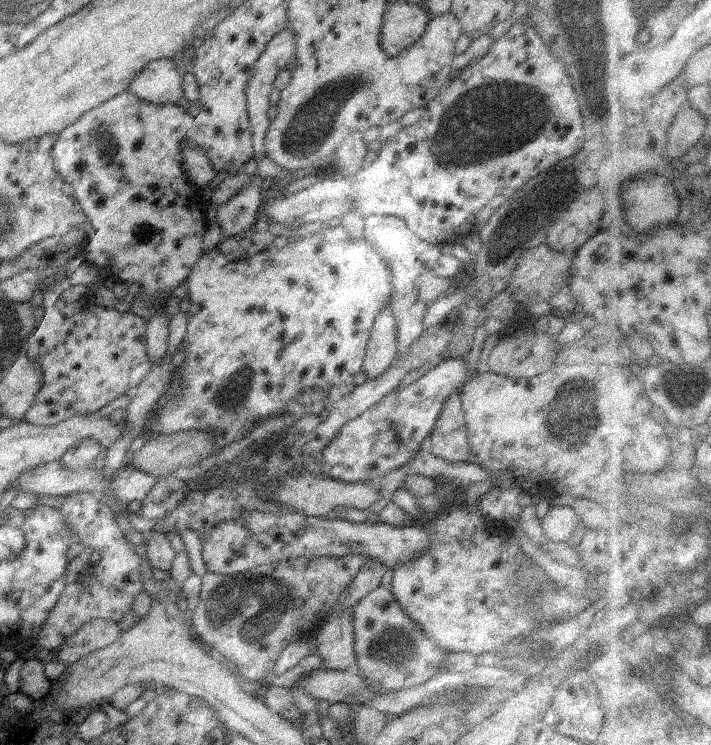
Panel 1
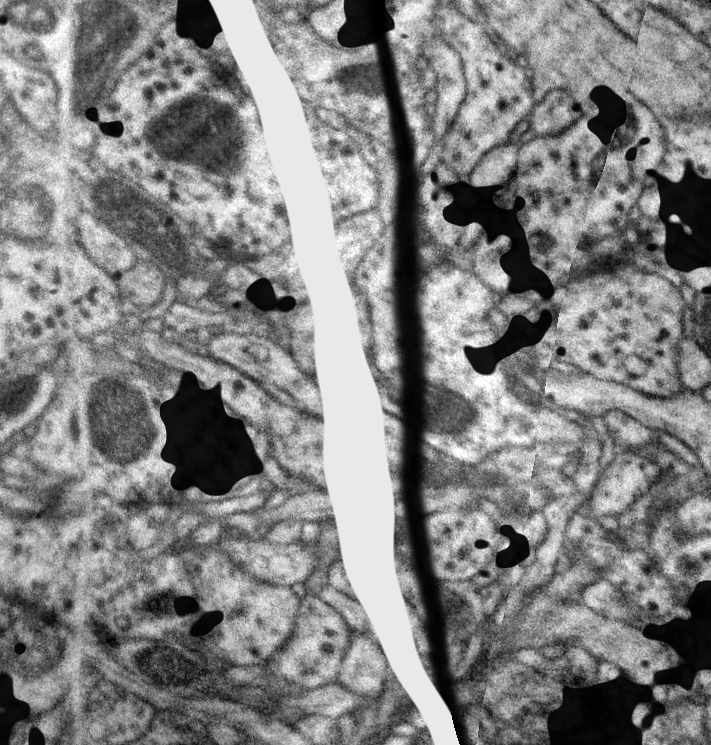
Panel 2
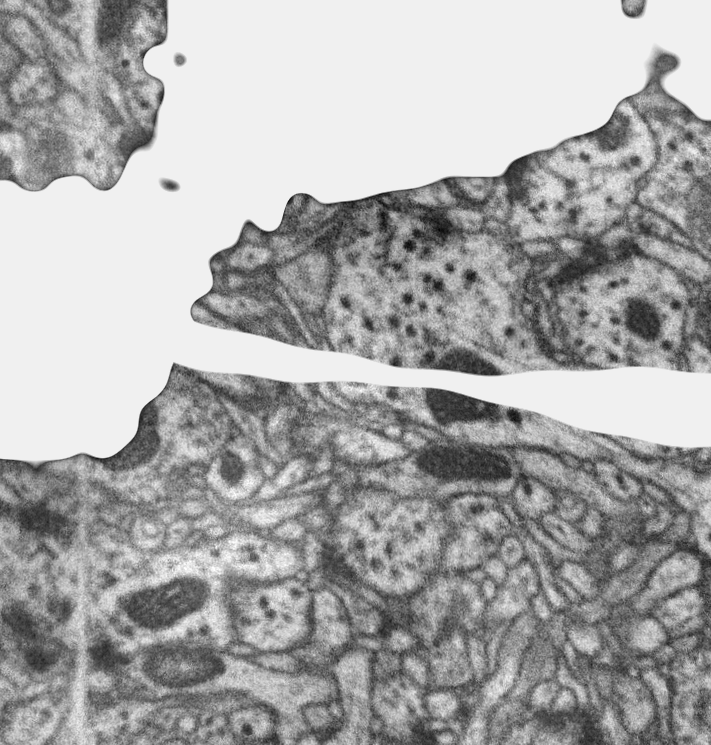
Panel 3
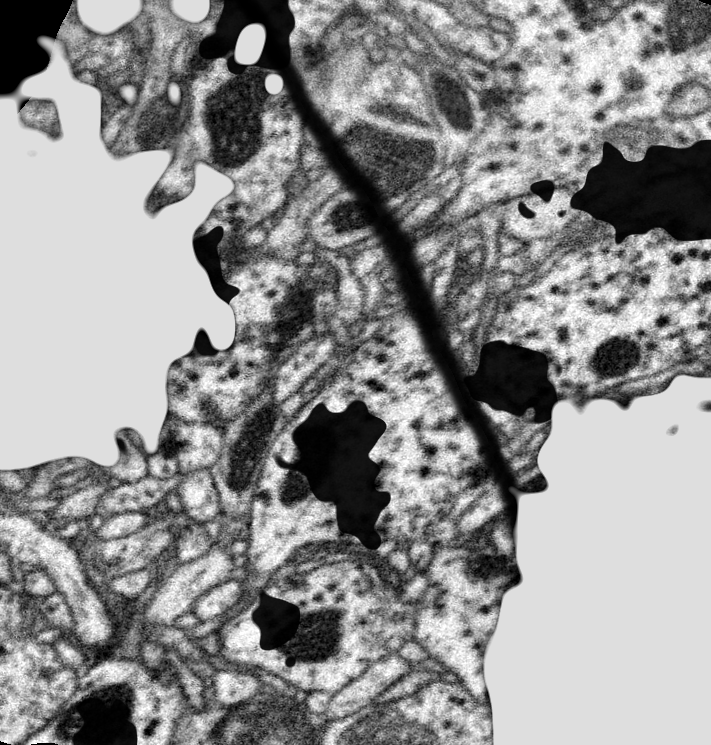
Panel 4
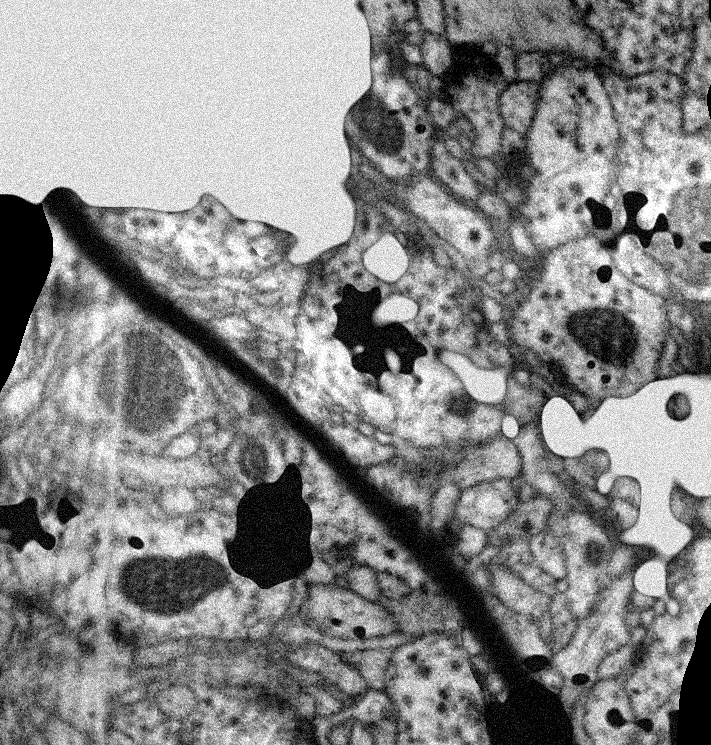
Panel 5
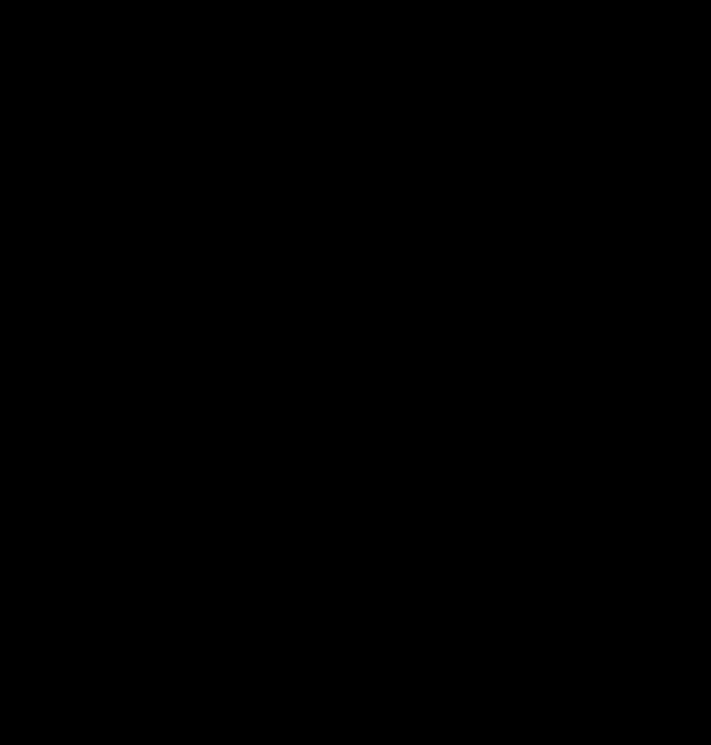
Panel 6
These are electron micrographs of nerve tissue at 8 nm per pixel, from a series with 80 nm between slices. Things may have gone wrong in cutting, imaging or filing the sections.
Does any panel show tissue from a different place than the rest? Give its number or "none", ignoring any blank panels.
none

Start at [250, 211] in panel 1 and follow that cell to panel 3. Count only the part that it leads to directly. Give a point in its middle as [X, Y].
[475, 184]

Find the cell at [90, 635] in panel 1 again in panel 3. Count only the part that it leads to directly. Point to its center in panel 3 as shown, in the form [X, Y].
[588, 640]

